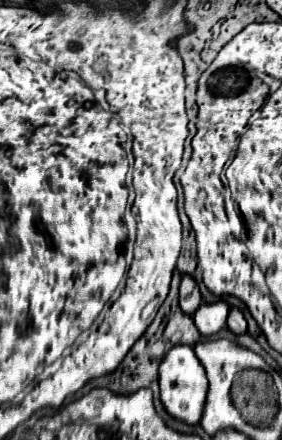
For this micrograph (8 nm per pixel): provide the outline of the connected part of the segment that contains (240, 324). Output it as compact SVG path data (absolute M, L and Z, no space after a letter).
M230 308L230 314L228 314L228 322L226 324L228 324L230 332L234 332L234 334L244 334L246 332L246 320L244 320L242 312L236 310L236 308Z

